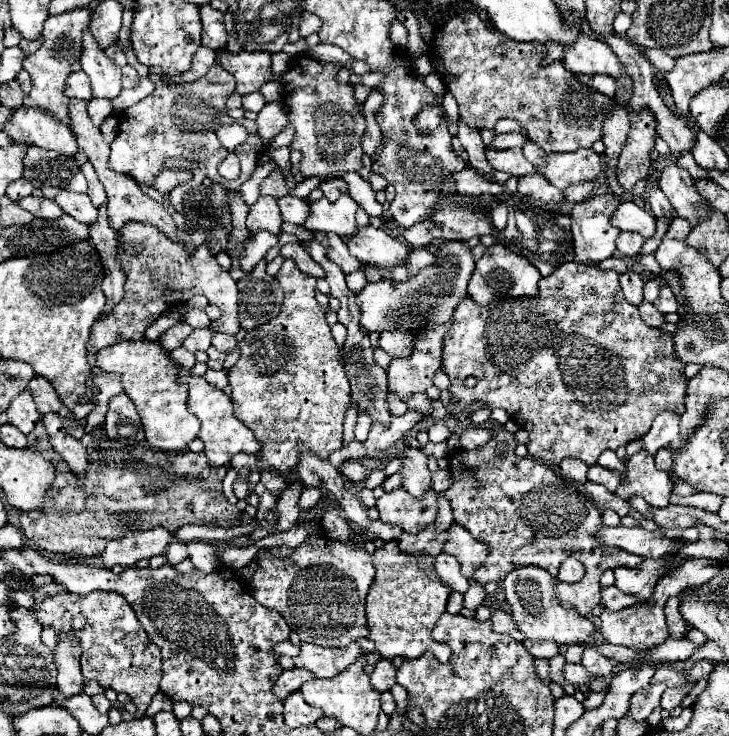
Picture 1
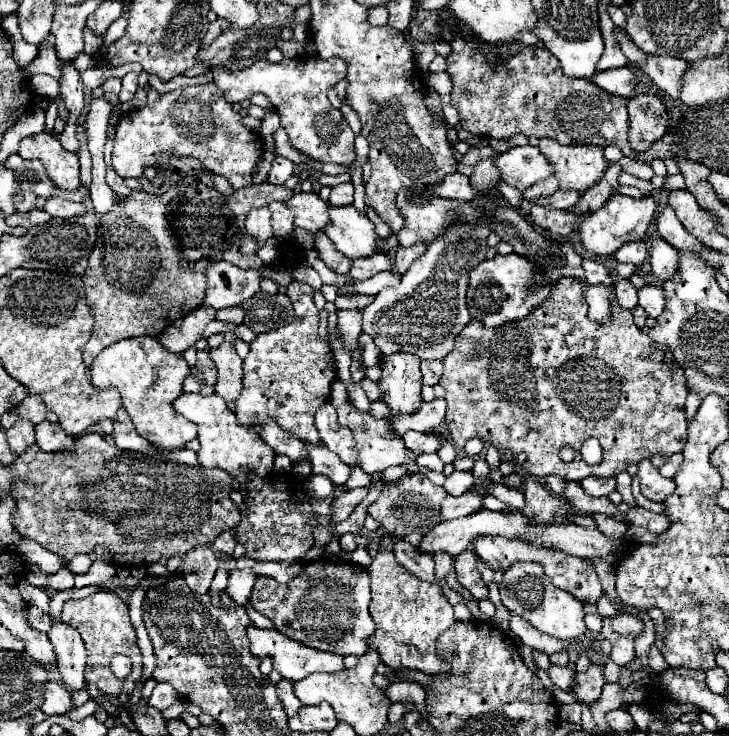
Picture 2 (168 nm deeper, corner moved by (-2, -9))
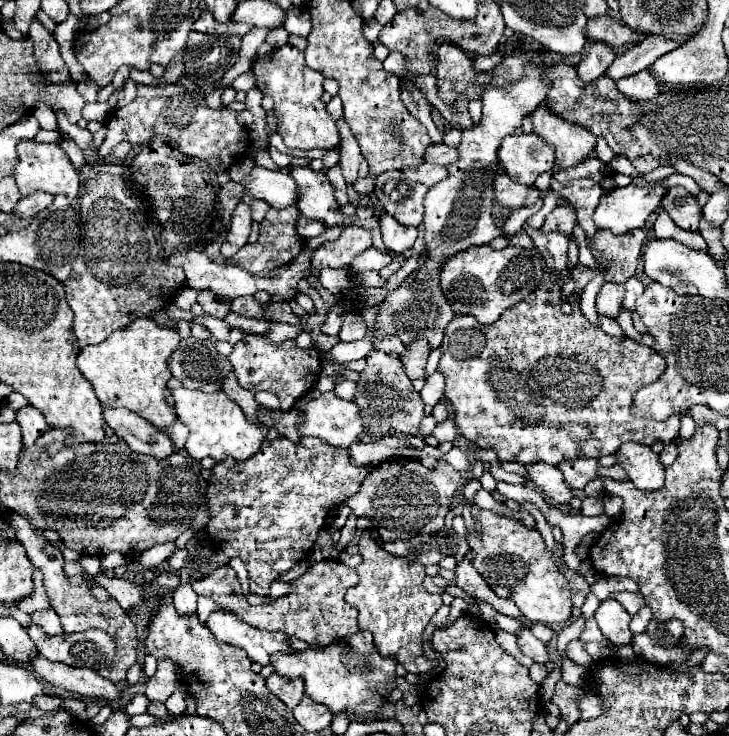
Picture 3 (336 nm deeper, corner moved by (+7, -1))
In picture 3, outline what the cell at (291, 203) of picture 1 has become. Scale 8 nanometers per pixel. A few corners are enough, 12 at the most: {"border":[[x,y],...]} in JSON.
{"border":[[242,196],[252,208],[252,220],[260,222],[270,206],[264,200]]}

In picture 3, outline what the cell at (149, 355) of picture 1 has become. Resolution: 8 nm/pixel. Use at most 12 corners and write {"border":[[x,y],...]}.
{"border":[[142,316],[82,348],[76,366],[104,406],[156,428],[164,396],[174,326]]}

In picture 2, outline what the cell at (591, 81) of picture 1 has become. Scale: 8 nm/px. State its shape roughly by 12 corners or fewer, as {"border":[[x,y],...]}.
{"border":[[623,66],[597,72],[591,82],[613,96],[629,98],[633,72]]}

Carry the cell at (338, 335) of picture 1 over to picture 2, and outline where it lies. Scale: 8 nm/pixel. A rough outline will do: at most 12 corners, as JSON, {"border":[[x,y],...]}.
{"border":[[341,378],[331,388],[339,424],[353,430],[359,468],[367,474],[391,466],[419,472],[405,442],[345,402]]}

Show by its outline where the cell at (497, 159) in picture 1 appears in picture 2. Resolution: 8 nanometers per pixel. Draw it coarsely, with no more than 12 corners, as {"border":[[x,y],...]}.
{"border":[[509,148],[493,162],[517,190],[553,174],[539,148]]}

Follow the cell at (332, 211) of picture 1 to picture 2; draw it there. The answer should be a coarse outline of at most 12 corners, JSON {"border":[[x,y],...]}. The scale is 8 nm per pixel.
{"border":[[313,192],[285,202],[307,232],[329,226],[329,204]]}

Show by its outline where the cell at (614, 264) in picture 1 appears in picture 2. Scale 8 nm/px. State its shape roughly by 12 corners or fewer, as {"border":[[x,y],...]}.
{"border":[[583,260],[591,286],[613,284],[611,270],[599,260]]}

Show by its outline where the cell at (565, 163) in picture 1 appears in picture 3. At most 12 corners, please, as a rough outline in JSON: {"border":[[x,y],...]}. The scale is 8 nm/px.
{"border":[[544,102],[532,112],[534,134],[556,148],[556,164],[586,160],[596,136],[556,116]]}

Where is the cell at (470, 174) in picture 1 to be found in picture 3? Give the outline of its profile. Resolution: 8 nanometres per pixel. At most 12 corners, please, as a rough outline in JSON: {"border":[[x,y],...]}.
{"border":[[422,162],[404,168],[408,180],[432,188],[448,176],[444,166]]}

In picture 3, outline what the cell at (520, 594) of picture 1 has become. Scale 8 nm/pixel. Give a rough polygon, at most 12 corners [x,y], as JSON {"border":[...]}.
{"border":[[490,510],[472,564],[526,622],[568,624],[570,588],[540,532]]}

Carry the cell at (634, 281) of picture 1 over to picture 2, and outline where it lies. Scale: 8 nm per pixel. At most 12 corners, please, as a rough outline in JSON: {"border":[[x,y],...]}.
{"border":[[629,278],[615,282],[621,308],[637,306],[637,288]]}

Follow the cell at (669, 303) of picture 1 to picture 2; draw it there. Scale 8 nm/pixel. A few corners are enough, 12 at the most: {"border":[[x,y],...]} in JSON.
{"border":[[661,286],[639,290],[639,306],[649,318],[661,316],[665,296]]}

